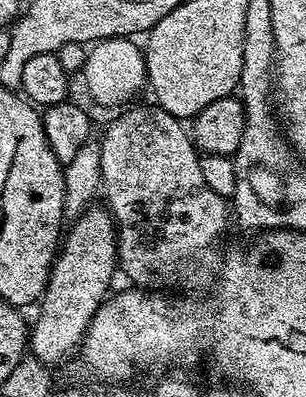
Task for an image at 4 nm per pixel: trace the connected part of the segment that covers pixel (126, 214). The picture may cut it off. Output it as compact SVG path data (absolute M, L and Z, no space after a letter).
M158 104L137 105L119 112L124 114L117 115L108 124L103 140L98 141L103 177L101 190L105 198L107 194L106 209L115 219L115 243L119 249L117 266L121 274L135 288L167 288L163 286L177 285L198 268L199 262L210 256L211 249L227 230L229 202L205 184L199 163L201 154L195 149L188 127Z

